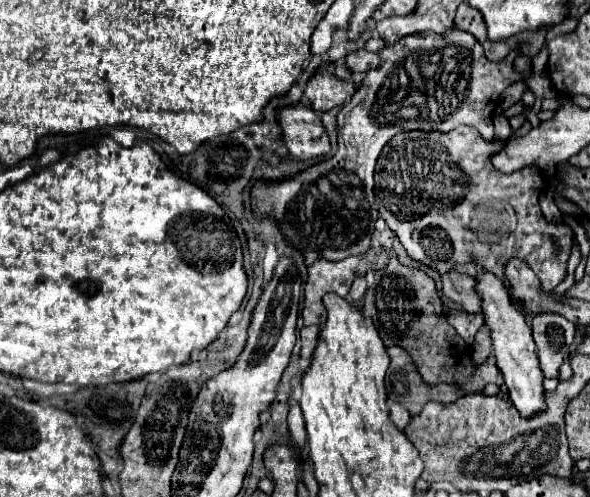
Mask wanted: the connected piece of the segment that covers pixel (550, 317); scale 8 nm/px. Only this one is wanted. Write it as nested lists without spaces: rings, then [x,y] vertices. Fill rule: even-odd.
[[[543,312],[533,318],[531,328],[545,378],[559,378],[559,368],[573,346],[573,322],[569,322],[561,314]]]

